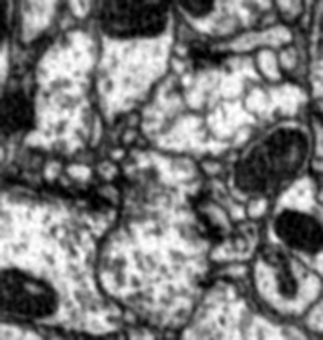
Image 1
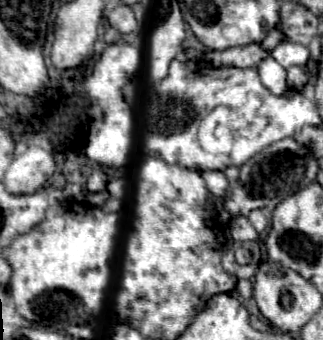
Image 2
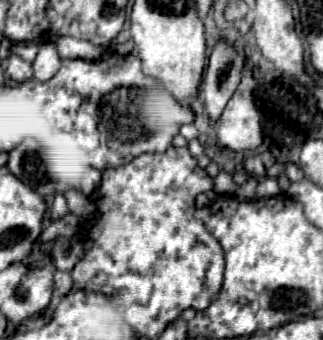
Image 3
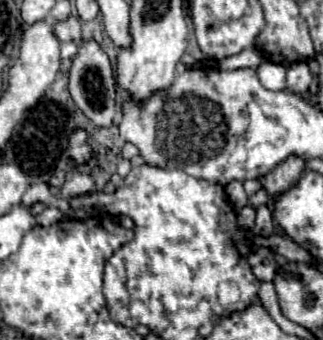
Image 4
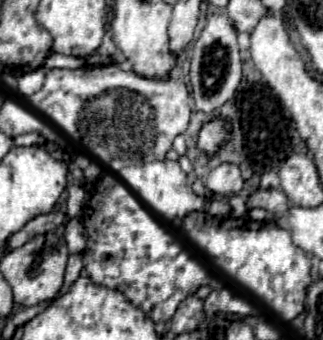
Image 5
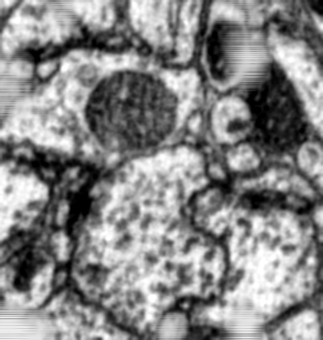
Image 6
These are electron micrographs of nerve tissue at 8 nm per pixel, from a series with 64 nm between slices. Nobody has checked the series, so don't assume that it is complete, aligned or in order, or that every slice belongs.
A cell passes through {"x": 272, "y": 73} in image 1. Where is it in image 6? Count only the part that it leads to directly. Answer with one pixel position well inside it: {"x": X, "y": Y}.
{"x": 44, "y": 68}

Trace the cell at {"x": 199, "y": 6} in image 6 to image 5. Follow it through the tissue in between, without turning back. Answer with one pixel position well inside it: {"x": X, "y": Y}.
{"x": 185, "y": 12}

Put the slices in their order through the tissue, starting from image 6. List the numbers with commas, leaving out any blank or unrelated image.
6, 5, 4, 3, 2, 1

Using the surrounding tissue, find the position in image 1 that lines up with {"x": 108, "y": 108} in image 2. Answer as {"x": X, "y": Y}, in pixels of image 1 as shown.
{"x": 62, "y": 93}

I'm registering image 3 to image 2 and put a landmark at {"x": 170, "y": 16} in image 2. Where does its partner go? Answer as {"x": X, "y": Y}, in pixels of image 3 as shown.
{"x": 144, "y": 14}

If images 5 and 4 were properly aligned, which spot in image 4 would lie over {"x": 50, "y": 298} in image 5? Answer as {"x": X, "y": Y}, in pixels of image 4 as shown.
{"x": 292, "y": 322}

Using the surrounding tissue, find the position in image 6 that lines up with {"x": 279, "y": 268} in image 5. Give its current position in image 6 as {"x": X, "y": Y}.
{"x": 298, "y": 249}

